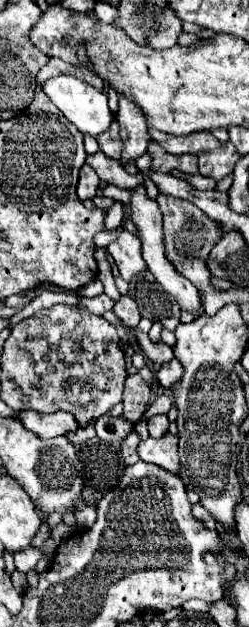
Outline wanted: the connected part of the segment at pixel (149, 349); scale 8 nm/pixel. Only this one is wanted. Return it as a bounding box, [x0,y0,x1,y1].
[134,327,174,365]

